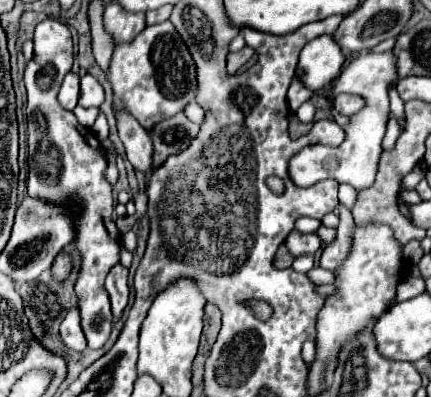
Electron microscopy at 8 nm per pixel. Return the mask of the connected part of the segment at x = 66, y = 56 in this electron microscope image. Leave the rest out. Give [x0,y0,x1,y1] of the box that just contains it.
[24,20,120,350]

